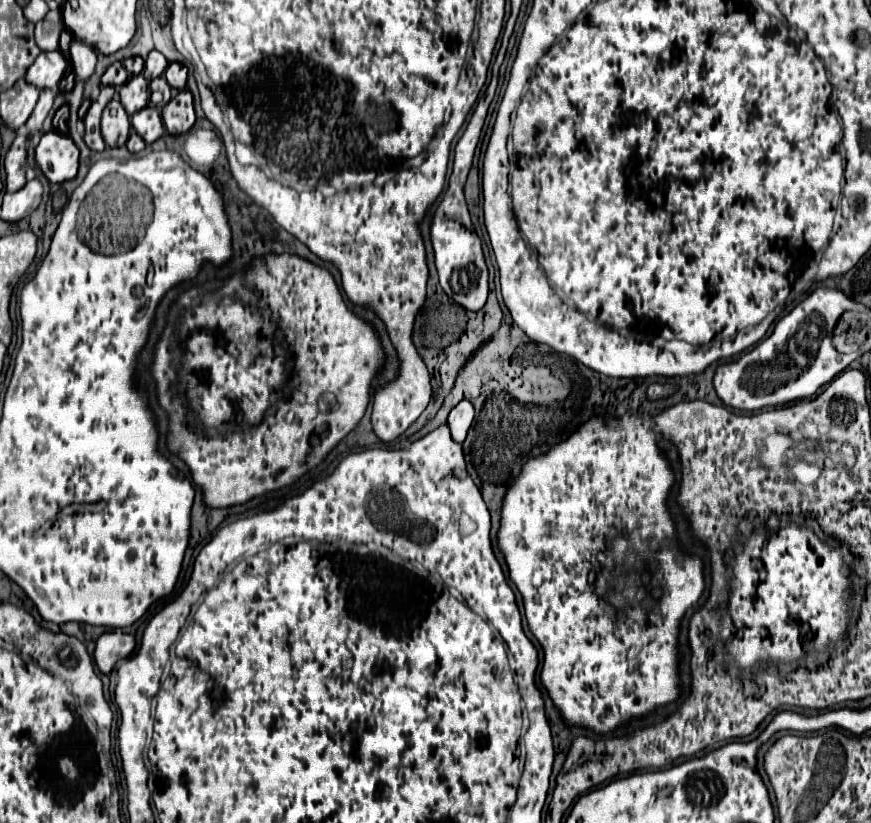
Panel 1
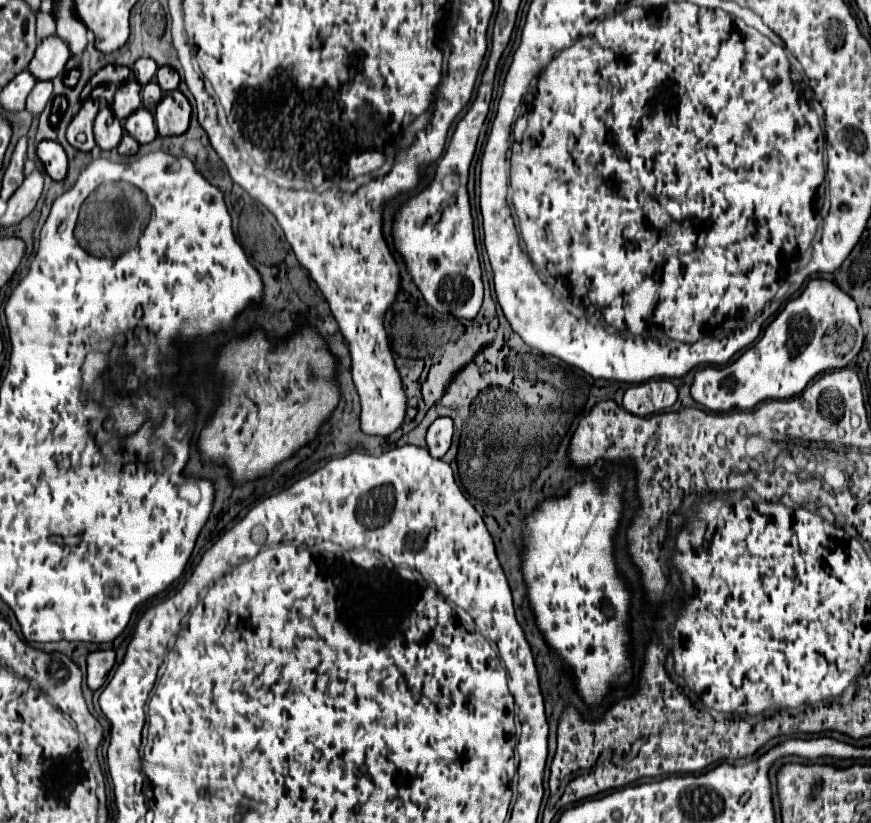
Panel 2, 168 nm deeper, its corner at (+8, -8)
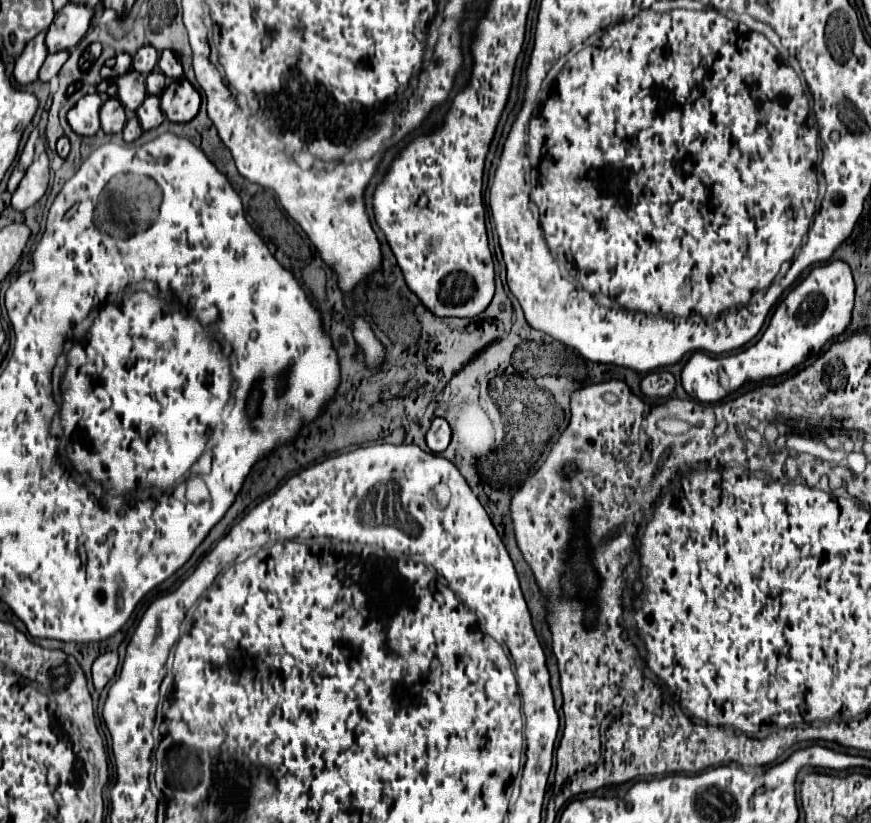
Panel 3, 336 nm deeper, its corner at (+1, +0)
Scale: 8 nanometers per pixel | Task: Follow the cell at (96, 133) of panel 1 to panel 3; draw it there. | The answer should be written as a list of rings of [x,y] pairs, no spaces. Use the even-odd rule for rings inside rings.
[[[88,94],[80,98],[70,110],[68,110],[68,124],[72,130],[80,136],[92,136],[100,130],[98,110],[102,106],[102,100],[98,94]]]

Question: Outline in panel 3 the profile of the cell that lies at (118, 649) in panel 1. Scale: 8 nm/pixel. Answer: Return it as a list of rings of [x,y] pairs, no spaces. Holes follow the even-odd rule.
[[[106,652],[106,654],[96,658],[96,662],[92,666],[92,682],[94,682],[94,688],[98,692],[114,678],[116,666],[118,666],[118,654],[116,652]]]

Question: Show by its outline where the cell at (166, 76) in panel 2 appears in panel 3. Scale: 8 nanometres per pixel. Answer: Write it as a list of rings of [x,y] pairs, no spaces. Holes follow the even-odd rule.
[[[162,50],[160,58],[158,58],[158,70],[164,76],[168,76],[170,80],[176,80],[182,76],[182,64],[178,62],[178,58],[172,50]]]

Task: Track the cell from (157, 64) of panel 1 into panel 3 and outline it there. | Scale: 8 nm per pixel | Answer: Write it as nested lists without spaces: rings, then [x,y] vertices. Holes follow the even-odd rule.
[[[144,44],[144,46],[136,52],[134,62],[132,62],[134,70],[138,70],[138,72],[142,72],[142,74],[150,74],[150,72],[156,68],[156,64],[158,64],[158,52],[156,52],[150,44]]]

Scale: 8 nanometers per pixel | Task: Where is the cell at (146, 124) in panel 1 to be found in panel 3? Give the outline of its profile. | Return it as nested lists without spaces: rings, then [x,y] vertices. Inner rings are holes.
[[[146,96],[142,106],[136,110],[136,116],[142,124],[142,130],[150,130],[150,128],[160,126],[162,120],[164,120],[164,112],[160,108],[158,96]]]

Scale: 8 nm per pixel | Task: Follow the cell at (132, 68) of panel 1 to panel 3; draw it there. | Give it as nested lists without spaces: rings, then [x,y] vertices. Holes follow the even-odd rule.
[[[120,53],[116,56],[116,64],[112,68],[114,76],[120,76],[132,69],[132,58],[127,53]]]

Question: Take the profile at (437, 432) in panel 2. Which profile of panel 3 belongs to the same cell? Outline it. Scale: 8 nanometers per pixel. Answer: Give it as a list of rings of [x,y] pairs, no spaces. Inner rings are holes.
[[[434,418],[430,430],[426,432],[426,446],[434,452],[440,454],[446,450],[446,446],[450,444],[450,426],[444,418]]]

